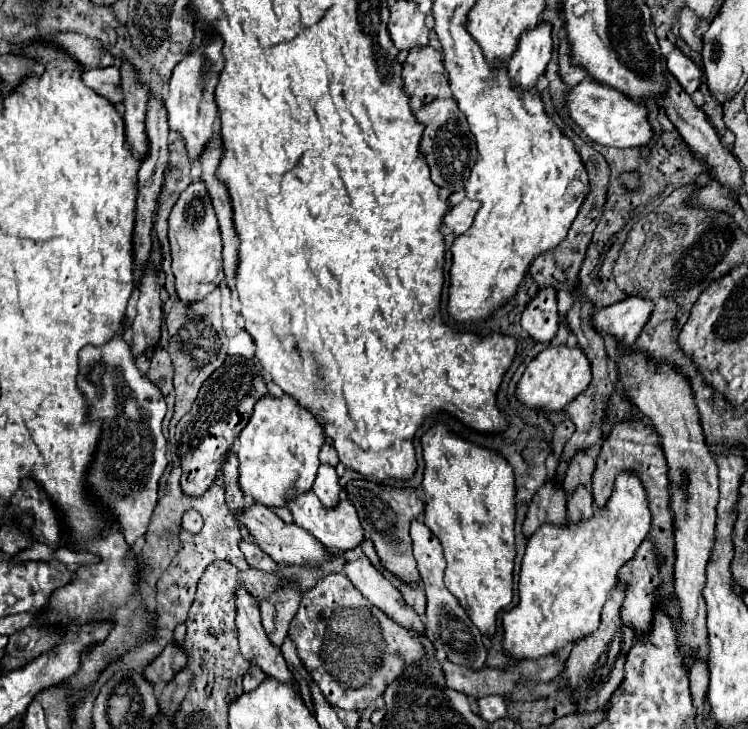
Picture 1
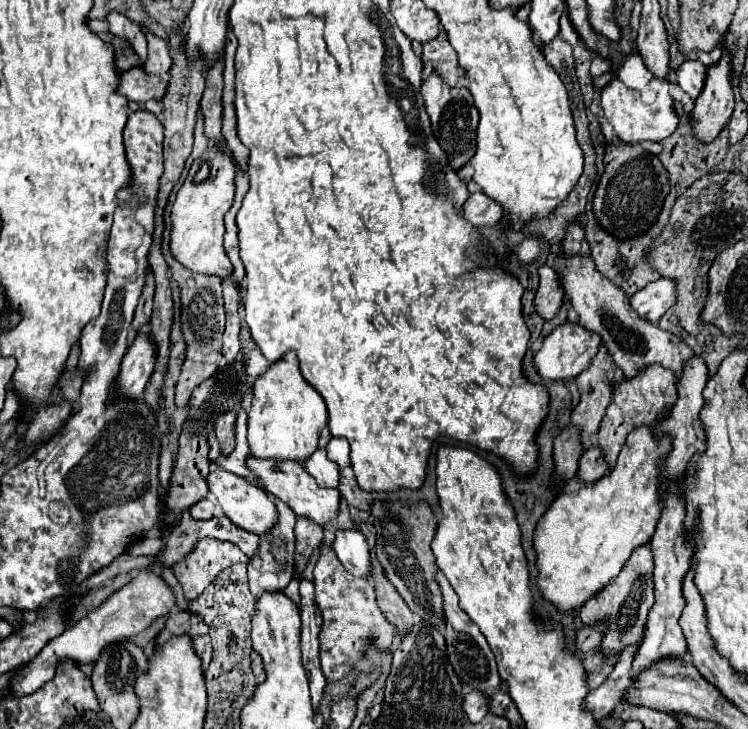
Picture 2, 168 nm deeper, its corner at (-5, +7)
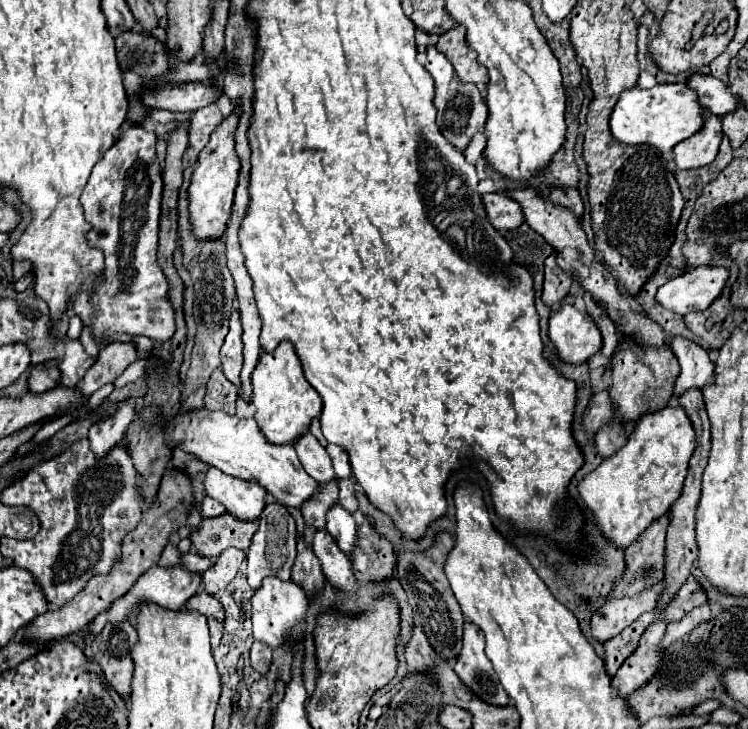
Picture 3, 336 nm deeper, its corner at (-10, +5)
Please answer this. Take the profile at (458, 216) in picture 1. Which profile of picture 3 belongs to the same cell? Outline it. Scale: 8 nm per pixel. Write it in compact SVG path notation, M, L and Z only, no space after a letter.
M488 193L482 195L482 203L488 215L488 221L492 223L494 229L498 231L508 231L508 229L516 229L522 223L522 207L500 193Z

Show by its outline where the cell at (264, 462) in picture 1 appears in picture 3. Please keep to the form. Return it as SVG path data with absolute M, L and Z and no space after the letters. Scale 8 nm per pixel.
M282 341L278 349L260 357L252 373L252 385L252 403L256 407L254 419L260 425L260 431L266 441L270 441L272 445L294 445L294 441L298 441L298 437L302 437L310 429L312 419L320 417L322 413L322 399L314 391L314 387L306 383L302 365L290 341Z

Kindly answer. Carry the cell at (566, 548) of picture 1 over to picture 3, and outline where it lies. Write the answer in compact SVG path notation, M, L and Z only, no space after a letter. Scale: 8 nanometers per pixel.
M668 405L662 411L644 415L636 423L626 445L612 457L604 459L578 483L580 499L594 515L600 535L618 549L626 549L648 529L650 523L666 515L670 505L682 493L694 447L694 429L684 409Z

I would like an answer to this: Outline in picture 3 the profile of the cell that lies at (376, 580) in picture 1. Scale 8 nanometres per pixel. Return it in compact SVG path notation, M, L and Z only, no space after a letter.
M334 505L326 513L326 521L328 521L326 531L334 537L336 545L342 549L342 553L346 553L348 557L352 557L352 553L354 553L354 541L356 541L356 533L358 533L354 517L346 509L342 509L340 505Z

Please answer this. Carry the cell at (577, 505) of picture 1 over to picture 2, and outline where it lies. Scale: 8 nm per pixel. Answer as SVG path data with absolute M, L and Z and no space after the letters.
M593 445L587 451L583 451L583 455L579 459L579 473L577 473L583 483L591 483L591 481L599 479L601 475L605 475L607 471L609 471L609 465L605 461L601 447Z

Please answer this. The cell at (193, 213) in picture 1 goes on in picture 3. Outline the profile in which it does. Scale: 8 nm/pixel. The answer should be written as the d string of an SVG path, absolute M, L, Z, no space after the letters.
M238 109L232 111L230 117L226 117L220 127L212 133L210 143L200 151L198 167L192 173L192 183L188 187L188 201L190 201L190 225L192 233L198 237L198 241L216 241L224 235L230 207L234 201L234 189L238 185L238 169L240 159L234 151L234 131L238 125Z

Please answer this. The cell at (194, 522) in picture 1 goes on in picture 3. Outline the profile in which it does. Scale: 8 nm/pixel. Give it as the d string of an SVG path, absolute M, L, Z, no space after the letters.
M210 497L204 499L204 503L200 507L200 515L202 517L218 517L222 513L226 513L226 509L222 509L222 503L218 503L218 501L210 499Z

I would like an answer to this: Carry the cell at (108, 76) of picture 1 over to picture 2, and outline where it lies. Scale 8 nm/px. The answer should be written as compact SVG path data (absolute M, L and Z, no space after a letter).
M131 69L121 73L119 91L129 101L145 103L149 99L161 99L165 95L167 83L155 75L147 75L143 69Z

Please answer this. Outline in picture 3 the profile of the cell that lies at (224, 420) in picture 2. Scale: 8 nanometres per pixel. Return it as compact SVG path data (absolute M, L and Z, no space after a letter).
M216 369L214 375L210 377L206 385L206 409L210 411L224 411L234 415L236 413L236 399L238 399L238 389L234 383L230 383L222 369Z

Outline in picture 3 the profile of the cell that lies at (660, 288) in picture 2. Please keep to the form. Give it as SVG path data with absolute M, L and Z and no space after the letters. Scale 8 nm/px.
M696 267L672 277L656 293L656 301L678 315L706 309L722 291L728 279L724 267Z

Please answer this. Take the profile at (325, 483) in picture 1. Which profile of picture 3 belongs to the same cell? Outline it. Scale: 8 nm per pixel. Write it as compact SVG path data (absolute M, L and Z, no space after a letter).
M304 433L296 443L294 449L298 453L298 459L304 467L304 471L314 477L318 483L330 483L336 479L336 473L332 469L330 455L326 449L316 441L312 433Z

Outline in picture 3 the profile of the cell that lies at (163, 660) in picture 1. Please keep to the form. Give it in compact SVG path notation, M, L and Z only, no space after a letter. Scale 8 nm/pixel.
M196 593L188 603L186 607L190 611L200 611L204 617L214 617L216 621L224 621L224 609L222 605L208 593Z

